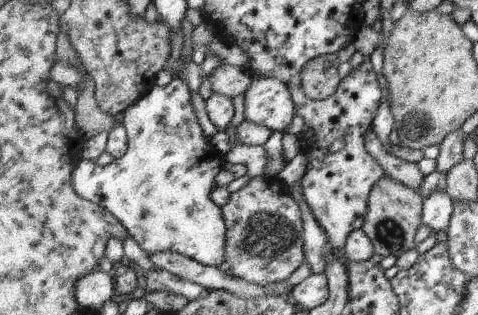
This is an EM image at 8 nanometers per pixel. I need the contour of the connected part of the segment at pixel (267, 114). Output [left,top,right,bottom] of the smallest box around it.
[242,77,296,133]

